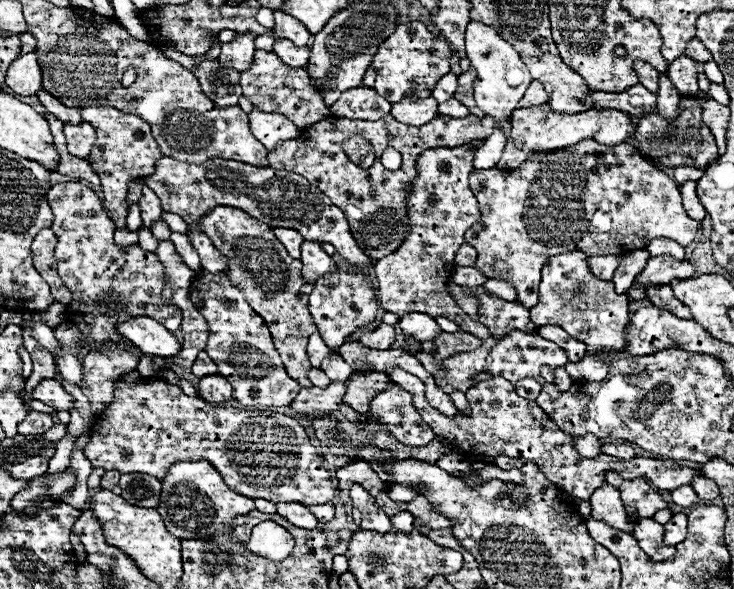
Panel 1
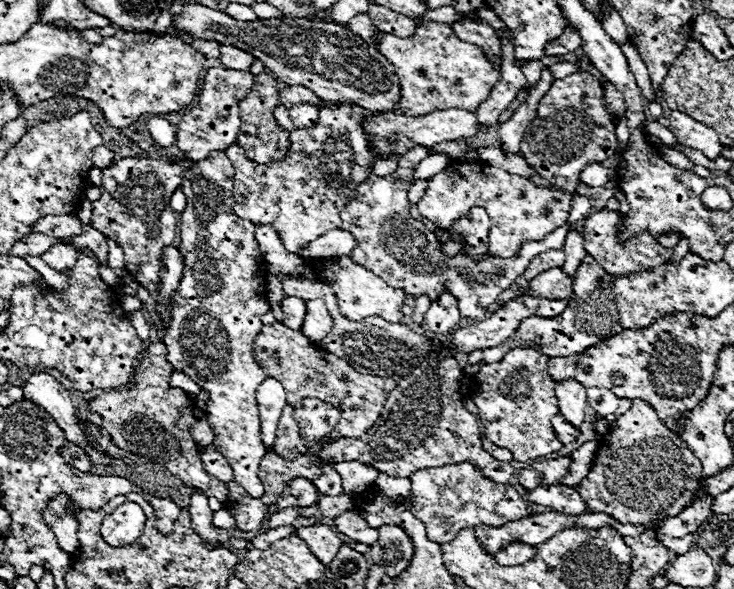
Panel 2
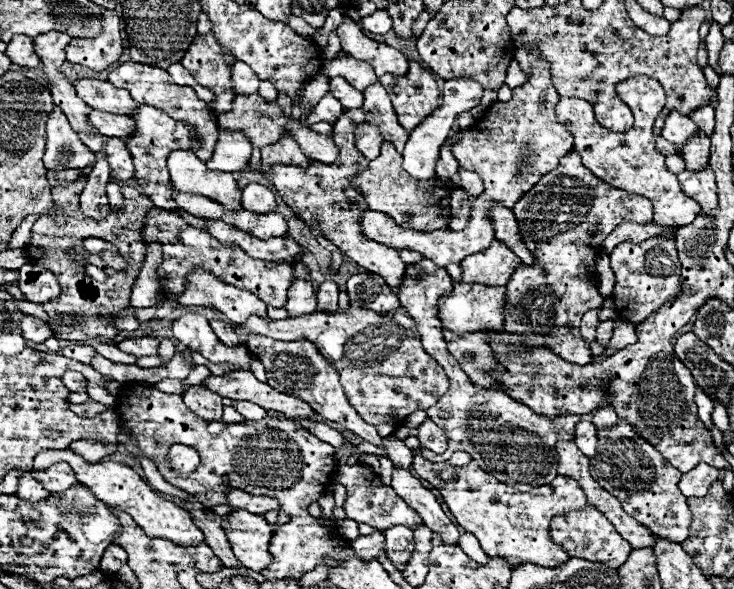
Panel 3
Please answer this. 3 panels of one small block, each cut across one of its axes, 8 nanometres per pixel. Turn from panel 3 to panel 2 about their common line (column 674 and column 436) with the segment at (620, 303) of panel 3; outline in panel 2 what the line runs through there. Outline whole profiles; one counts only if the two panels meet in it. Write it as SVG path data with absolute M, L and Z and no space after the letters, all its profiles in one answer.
M426 146L412 148L398 162L398 170L394 172L394 176L384 176L384 178L370 176L370 180L358 186L356 198L346 206L346 210L340 212L342 228L348 230L358 240L358 248L350 254L350 258L356 264L370 268L370 272L374 272L376 276L382 276L386 284L402 288L408 296L414 298L420 294L428 294L434 300L438 298L438 292L442 292L446 286L454 296L458 296L458 308L462 316L484 318L494 308L498 296L506 288L510 288L510 284L514 284L514 280L526 270L526 266L538 252L564 246L566 228L564 226L556 228L542 242L522 244L518 256L512 256L510 260L502 260L500 256L490 256L490 260L474 264L468 256L456 256L456 258L442 256L436 246L438 244L436 234L418 220L414 220L408 212L410 210L408 190L414 184L412 172L426 156L430 156L430 150Z

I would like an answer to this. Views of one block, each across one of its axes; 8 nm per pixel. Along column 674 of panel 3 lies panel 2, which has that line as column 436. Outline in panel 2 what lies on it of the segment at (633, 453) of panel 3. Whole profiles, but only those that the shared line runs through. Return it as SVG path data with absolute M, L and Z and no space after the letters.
M456 464L456 466L446 466L446 468L424 468L422 472L414 474L412 478L412 512L418 516L418 520L424 522L426 526L426 536L438 544L446 544L454 540L454 536L464 530L464 528L476 528L480 524L486 526L504 526L506 522L520 520L530 516L528 504L522 500L522 496L510 486L510 484L494 484L490 480L484 480L482 474L474 470L472 464Z

